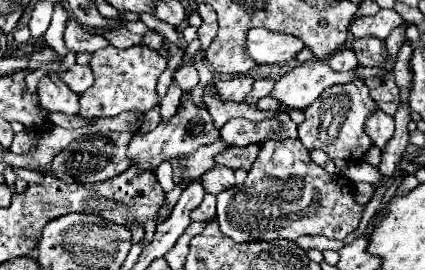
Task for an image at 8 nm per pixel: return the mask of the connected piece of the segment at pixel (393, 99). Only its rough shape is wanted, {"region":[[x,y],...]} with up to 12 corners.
{"region":[[392,75],[364,79],[378,109],[394,115],[400,91]]}

